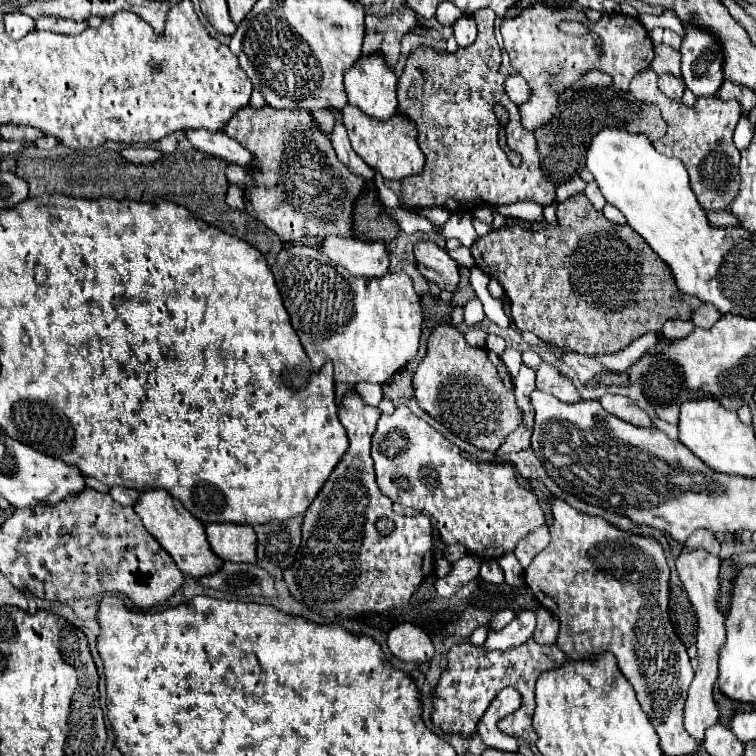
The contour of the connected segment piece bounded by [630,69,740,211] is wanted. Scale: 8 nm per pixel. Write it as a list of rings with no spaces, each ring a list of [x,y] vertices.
[[[646,69],[632,79],[630,93],[638,101],[656,105],[662,111],[662,117],[668,123],[668,131],[662,139],[654,141],[654,147],[658,153],[678,157],[686,165],[690,185],[698,203],[706,211],[728,209],[740,191],[740,151],[732,141],[732,133],[740,121],[740,103],[722,101],[718,97],[706,97],[696,99],[694,107],[686,107],[680,101],[670,101],[656,87],[656,73],[652,69]]]

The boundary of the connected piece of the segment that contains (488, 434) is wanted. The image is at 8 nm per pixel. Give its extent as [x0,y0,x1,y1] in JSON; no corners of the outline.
[412,323,522,453]

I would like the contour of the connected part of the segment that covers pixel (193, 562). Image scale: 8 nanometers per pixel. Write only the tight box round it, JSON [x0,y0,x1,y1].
[134,489,224,579]

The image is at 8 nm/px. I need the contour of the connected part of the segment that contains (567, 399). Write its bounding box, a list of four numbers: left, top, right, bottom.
[536,363,580,403]

